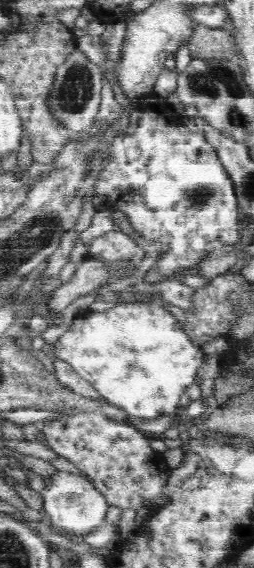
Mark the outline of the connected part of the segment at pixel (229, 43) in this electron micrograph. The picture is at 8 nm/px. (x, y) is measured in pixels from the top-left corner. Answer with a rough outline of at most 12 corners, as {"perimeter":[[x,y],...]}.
{"perimeter":[[196,28],[188,43],[192,59],[232,60],[230,30]]}

